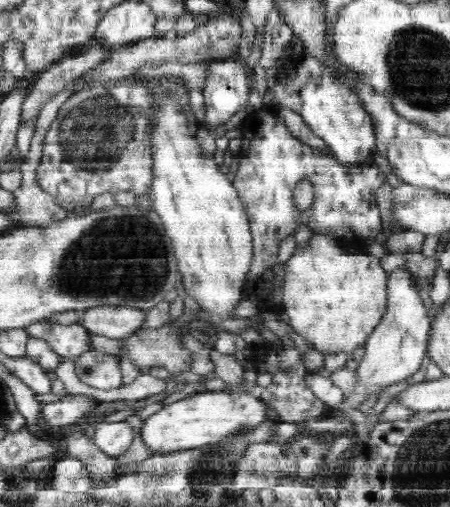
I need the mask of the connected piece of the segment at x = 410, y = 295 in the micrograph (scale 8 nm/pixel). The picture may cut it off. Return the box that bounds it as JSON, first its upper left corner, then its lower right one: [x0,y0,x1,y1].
[332,269,430,416]

